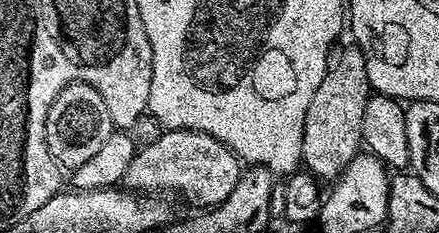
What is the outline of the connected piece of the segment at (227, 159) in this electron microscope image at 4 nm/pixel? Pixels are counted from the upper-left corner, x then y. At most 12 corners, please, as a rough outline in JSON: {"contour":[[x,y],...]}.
{"contour":[[168,129],[122,179],[214,207],[244,170],[213,135]]}

